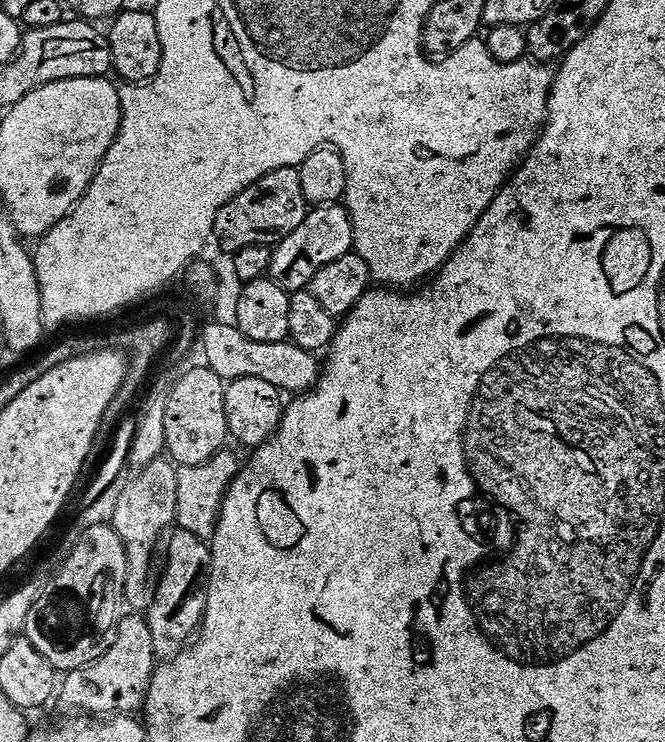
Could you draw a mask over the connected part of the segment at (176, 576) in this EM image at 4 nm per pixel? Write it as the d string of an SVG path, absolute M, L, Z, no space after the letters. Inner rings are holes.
M177 527L167 537L166 548L167 544L168 561L164 564L160 584L158 580L155 585L152 607L146 613L150 638L154 638L154 654L160 662L170 660L184 651L200 631L208 601L206 573L212 562L211 547L194 534L187 532L185 528Z

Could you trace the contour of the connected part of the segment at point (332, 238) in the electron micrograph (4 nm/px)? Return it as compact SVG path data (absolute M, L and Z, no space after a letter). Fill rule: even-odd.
M319 205L311 209L297 230L275 245L271 258L269 277L290 294L305 291L314 274L322 268L353 251L353 224L347 207L343 205Z

